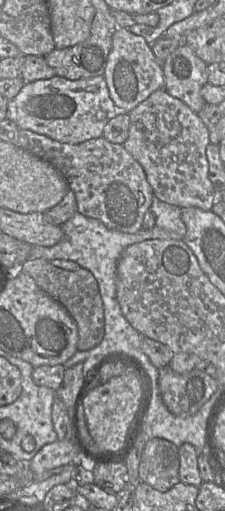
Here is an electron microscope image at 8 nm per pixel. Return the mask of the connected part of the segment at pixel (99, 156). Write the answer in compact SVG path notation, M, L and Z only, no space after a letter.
M19 129L17 146L51 163L65 178L69 189L75 194L78 212L101 221L110 229L136 233L143 228L143 219L151 209L154 192L141 164L123 147L104 137L87 140L80 144L67 144L30 130Z

